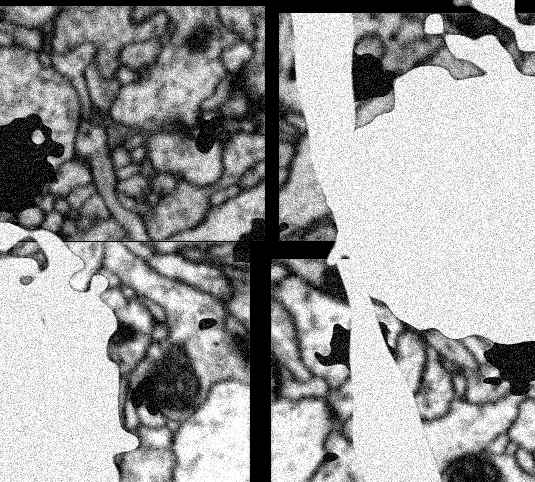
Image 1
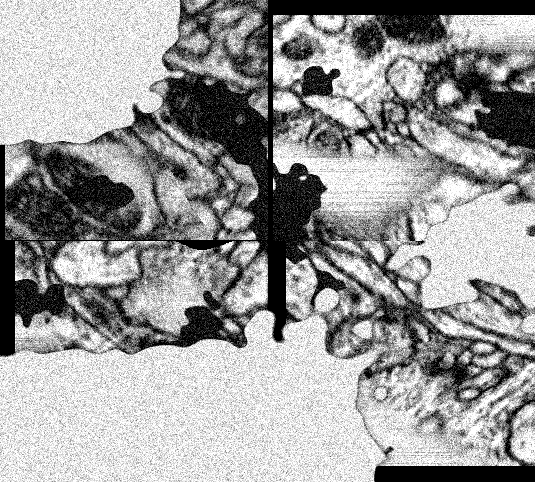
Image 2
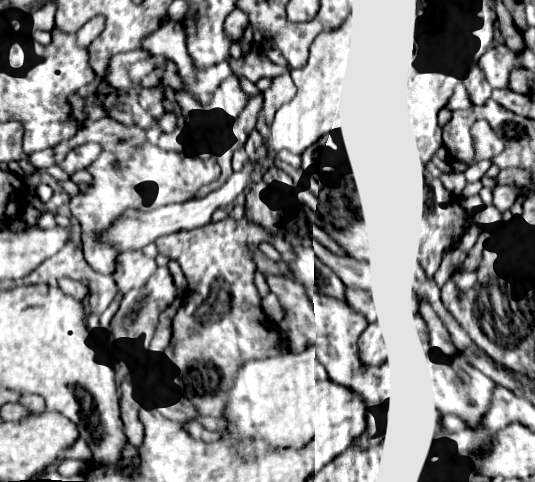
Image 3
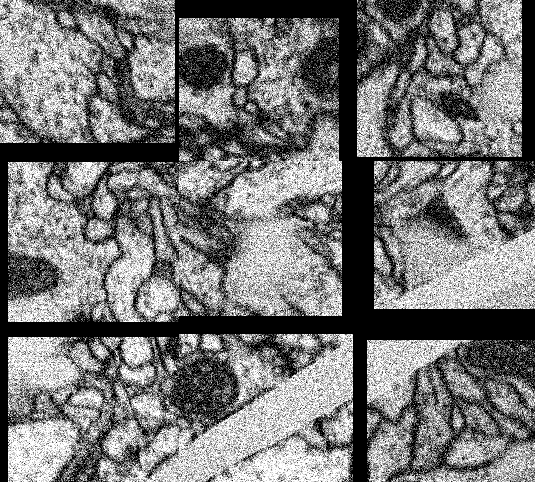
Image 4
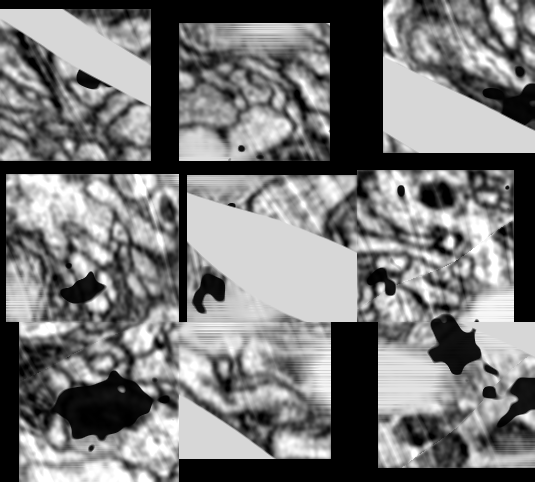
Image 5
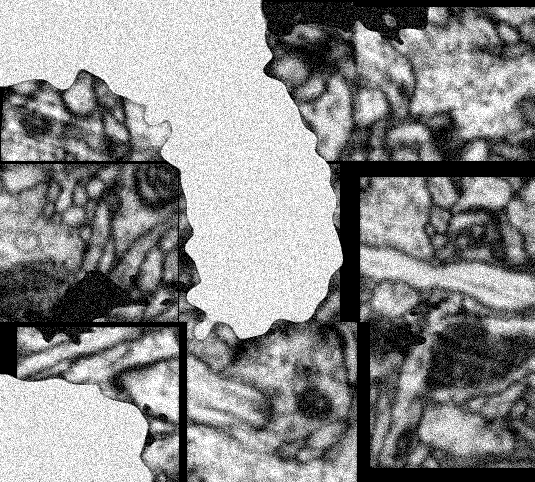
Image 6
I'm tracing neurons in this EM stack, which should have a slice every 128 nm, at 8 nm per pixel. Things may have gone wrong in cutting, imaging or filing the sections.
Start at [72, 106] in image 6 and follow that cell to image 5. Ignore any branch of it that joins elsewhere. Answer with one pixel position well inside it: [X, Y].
[139, 332]

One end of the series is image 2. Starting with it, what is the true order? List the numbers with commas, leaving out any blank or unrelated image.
2, 5, 4, 1, 3, 6

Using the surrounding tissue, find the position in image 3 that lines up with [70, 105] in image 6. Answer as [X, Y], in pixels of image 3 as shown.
[486, 111]

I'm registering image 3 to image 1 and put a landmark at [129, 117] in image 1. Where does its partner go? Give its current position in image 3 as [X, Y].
[140, 82]

